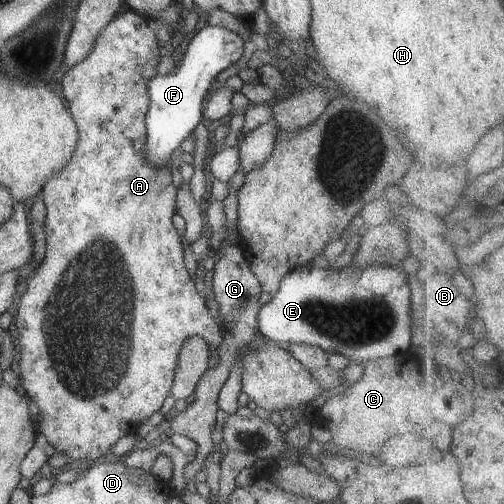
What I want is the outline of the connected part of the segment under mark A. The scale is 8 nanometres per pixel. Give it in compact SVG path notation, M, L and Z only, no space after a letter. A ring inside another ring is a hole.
M127 10L114 16L99 33L93 43L91 52L81 62L72 66L62 74L60 80L63 100L78 130L78 137L69 162L43 185L40 199L43 201L46 214L43 222L46 249L41 264L35 268L35 274L27 278L25 292L19 298L17 314L13 322L19 334L21 345L19 359L15 360L14 370L19 378L21 388L27 396L37 404L39 418L35 423L36 432L43 434L46 442L56 452L65 454L69 460L90 460L95 462L101 456L110 453L109 448L124 434L134 433L139 424L149 415L159 410L161 402L170 393L174 368L181 343L190 336L198 335L208 347L207 369L213 369L219 362L219 344L223 337L217 320L211 317L201 296L197 294L193 282L183 265L184 245L179 234L173 228L171 216L176 212L175 197L177 187L171 183L171 171L161 167L152 167L145 158L144 144L146 143L145 113L148 109L147 83L155 75L159 75L155 67L160 60L160 42L155 39L153 31L147 22L133 10Z

